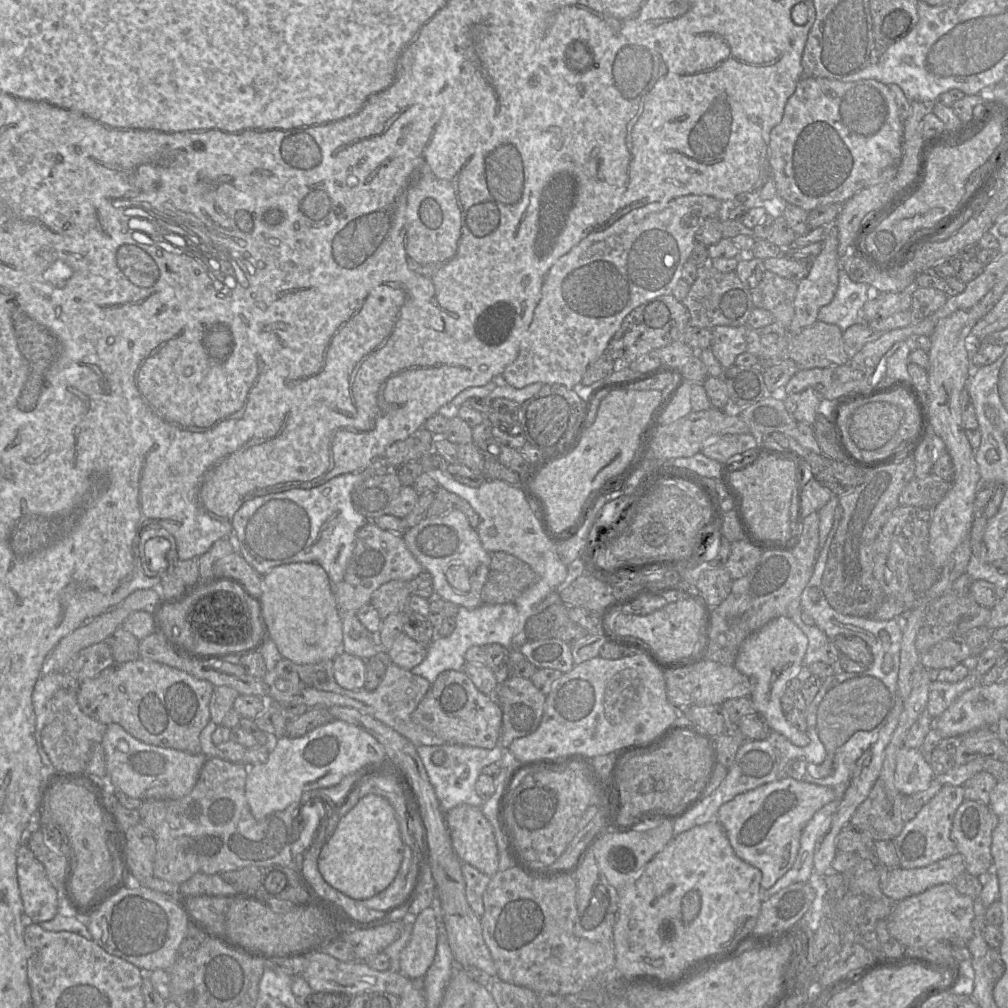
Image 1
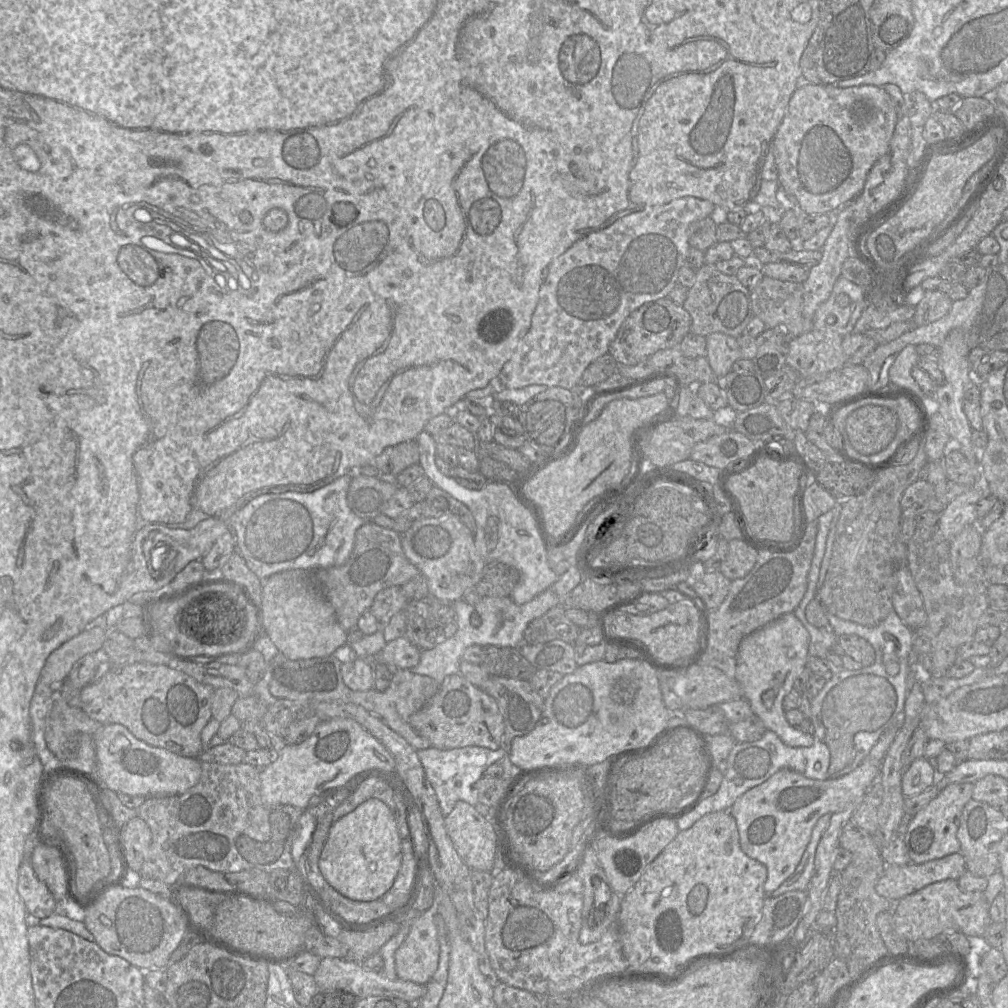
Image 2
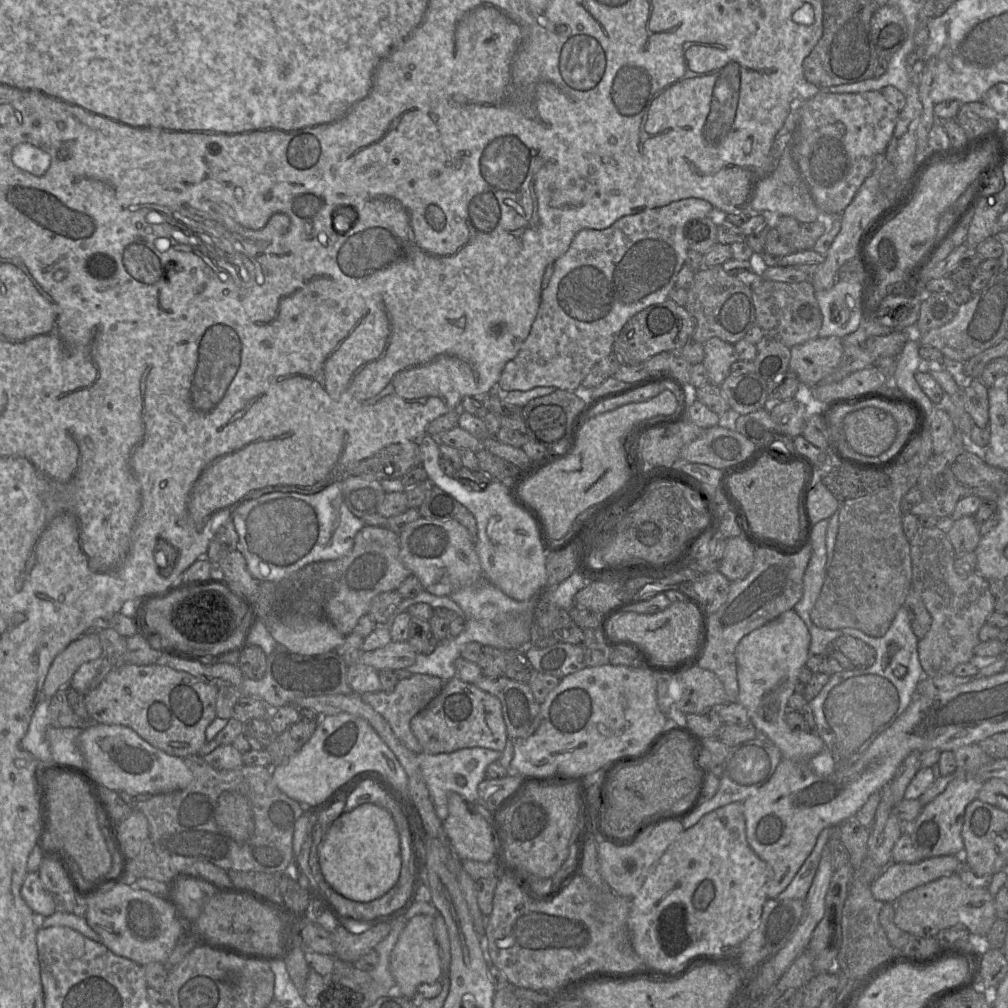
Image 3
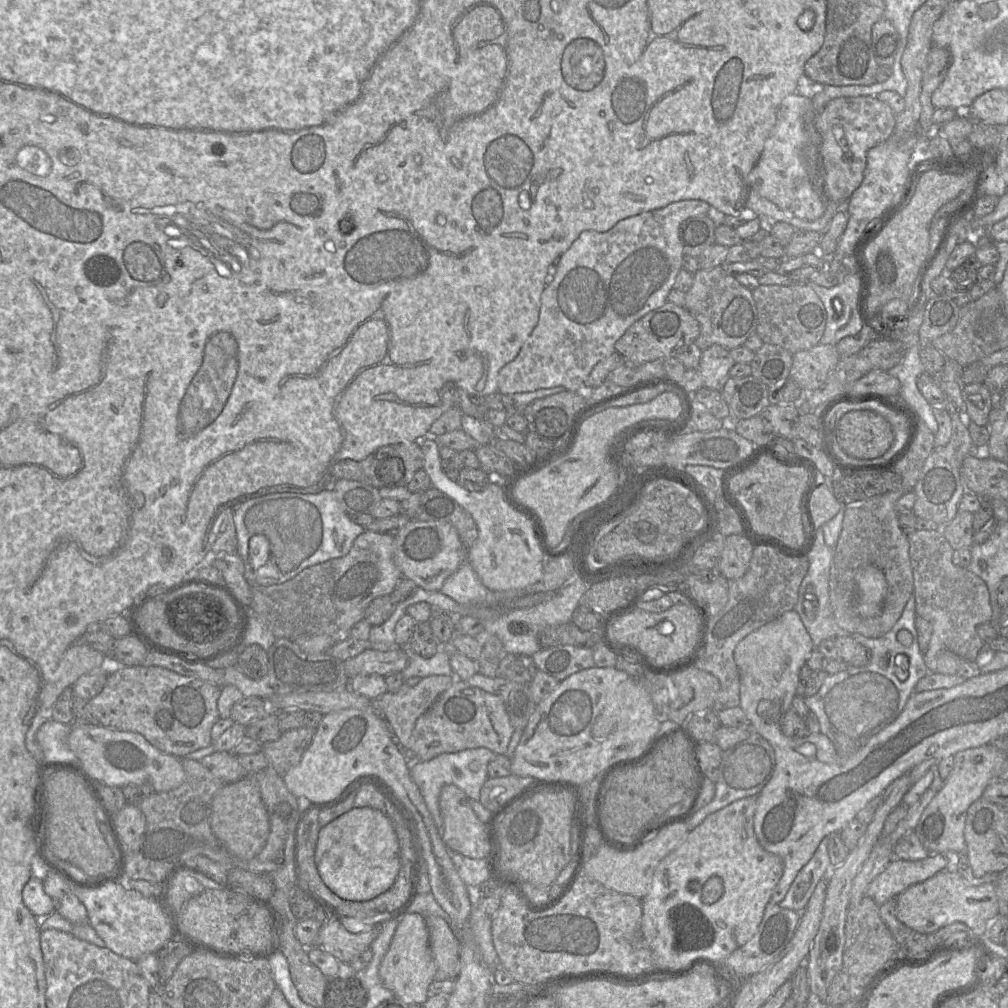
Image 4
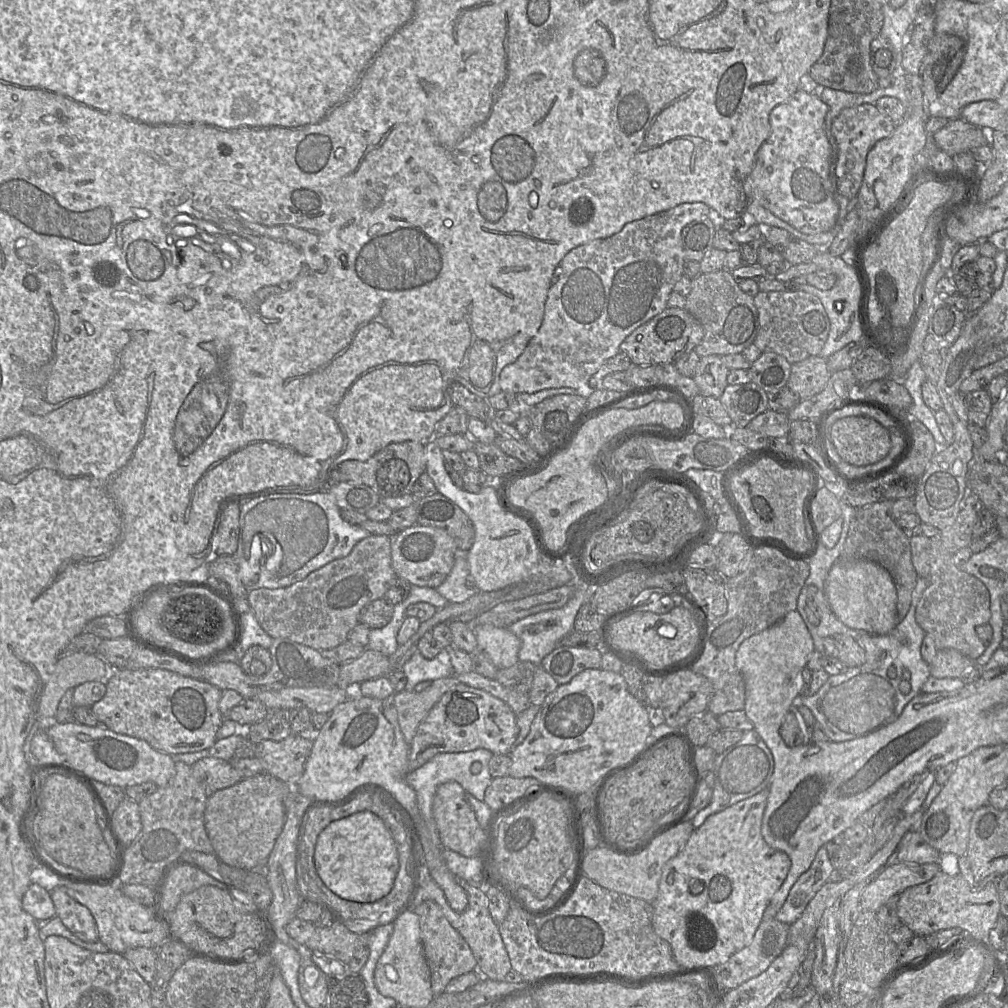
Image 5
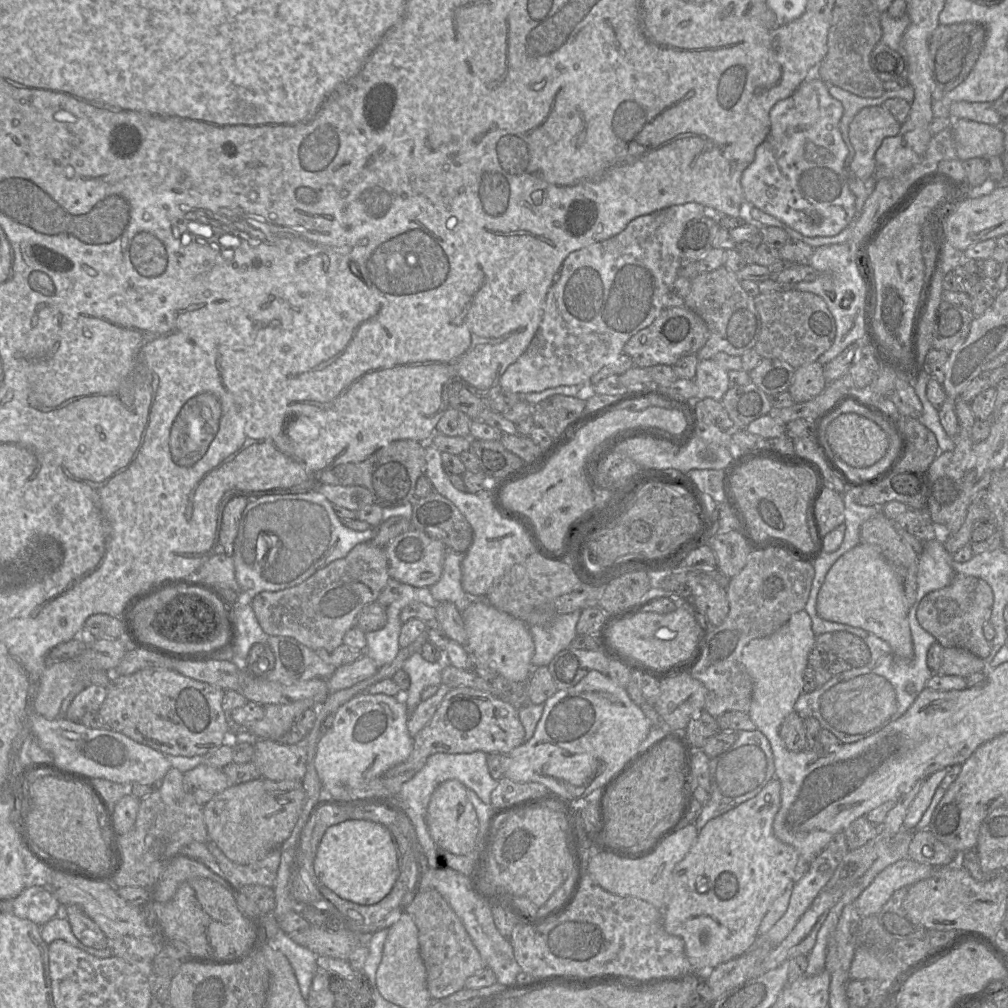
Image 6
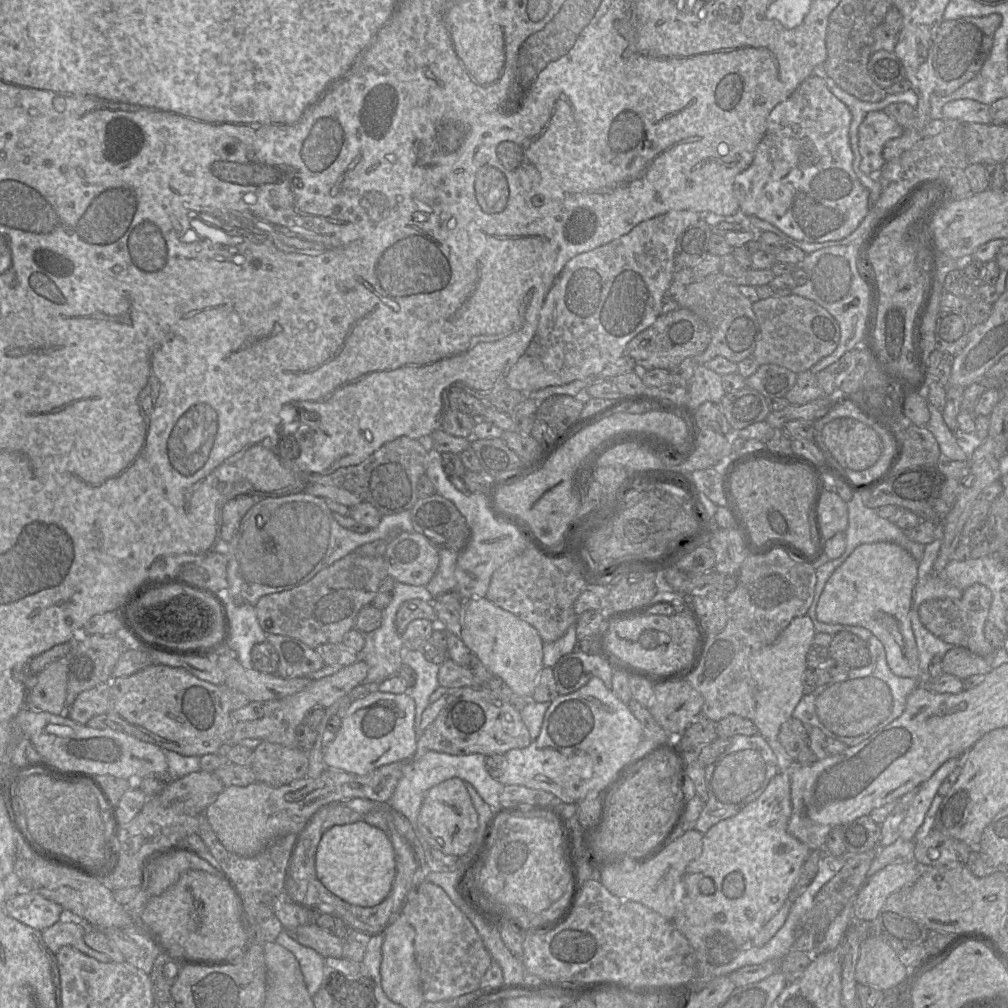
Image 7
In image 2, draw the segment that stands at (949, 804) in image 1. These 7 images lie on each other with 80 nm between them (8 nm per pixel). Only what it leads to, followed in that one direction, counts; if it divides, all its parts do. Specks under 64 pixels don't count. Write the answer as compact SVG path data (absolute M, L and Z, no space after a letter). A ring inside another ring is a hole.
M970 782L949 784L912 817L903 834L911 863L922 864L960 852L957 831L963 808L972 799L973 787Z

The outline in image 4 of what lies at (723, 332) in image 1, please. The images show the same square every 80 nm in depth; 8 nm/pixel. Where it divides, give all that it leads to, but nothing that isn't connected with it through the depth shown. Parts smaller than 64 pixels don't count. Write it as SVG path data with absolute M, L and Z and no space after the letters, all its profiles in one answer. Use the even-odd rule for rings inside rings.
M713 344L702 351L698 370L702 376L704 387L721 391L730 378L729 371L736 364L730 350Z

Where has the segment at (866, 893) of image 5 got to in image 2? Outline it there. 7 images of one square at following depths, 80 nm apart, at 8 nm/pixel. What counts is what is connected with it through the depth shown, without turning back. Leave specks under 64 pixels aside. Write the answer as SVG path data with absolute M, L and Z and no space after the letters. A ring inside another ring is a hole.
M960 852L922 864L886 865L875 888L879 895L899 901L935 882L958 880L966 870L965 858Z

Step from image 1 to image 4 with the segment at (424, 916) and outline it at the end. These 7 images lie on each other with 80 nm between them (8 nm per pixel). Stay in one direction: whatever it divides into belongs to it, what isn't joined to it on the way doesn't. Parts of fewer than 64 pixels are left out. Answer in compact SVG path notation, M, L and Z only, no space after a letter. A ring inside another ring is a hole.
M403 913L397 919L398 925L390 947L379 966L379 978L394 997L408 1004L423 1005L429 996L428 987L434 981L436 973L425 917L417 913Z

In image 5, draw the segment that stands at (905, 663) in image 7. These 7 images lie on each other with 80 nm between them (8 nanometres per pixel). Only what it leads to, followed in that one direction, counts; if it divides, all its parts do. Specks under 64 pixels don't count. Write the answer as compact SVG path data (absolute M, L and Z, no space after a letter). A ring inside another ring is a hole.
M837 560L824 583L824 593L833 614L851 629L869 634L888 634L897 621L897 591L891 574L880 564L867 560Z

